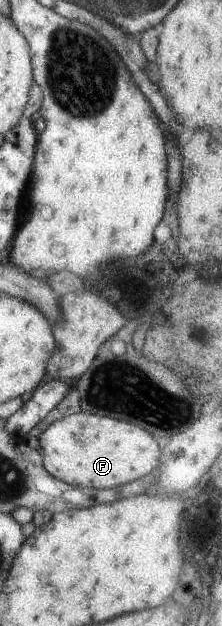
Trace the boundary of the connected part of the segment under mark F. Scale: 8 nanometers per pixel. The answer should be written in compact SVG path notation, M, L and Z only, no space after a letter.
M81 412L51 421L38 435L38 442L44 468L53 478L93 489L123 486L141 476L149 479L158 465L162 446L161 441L157 443L147 431L131 423Z

